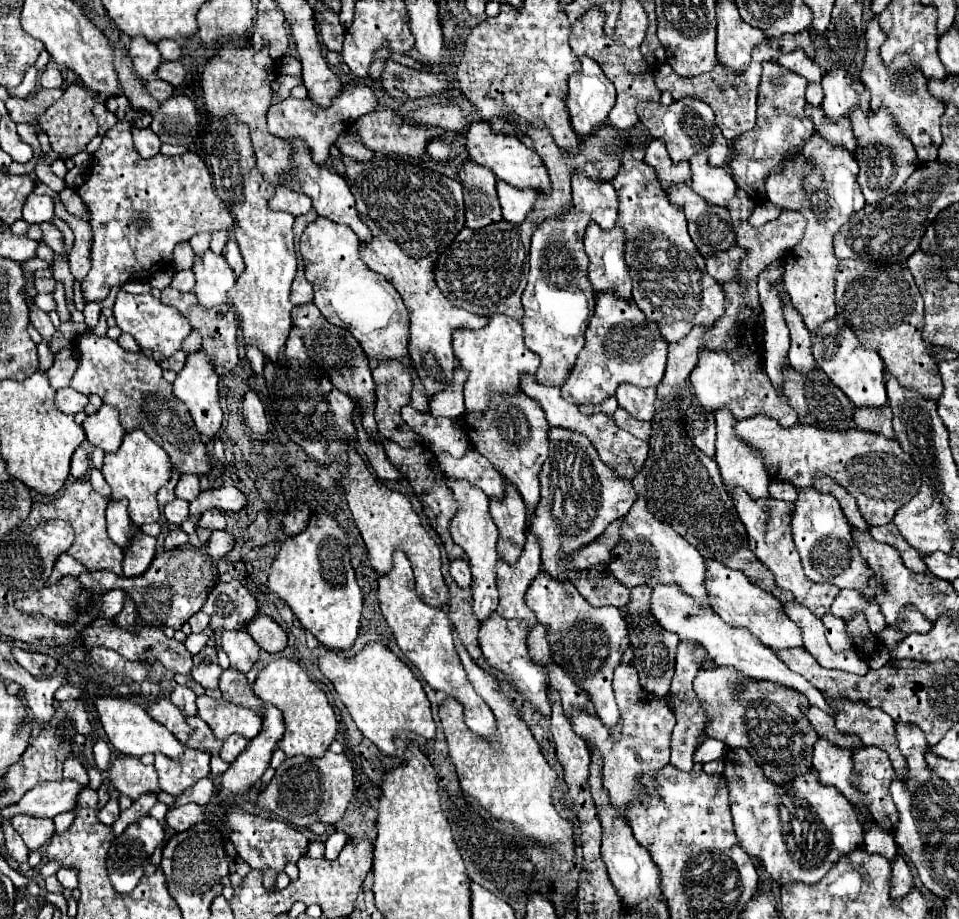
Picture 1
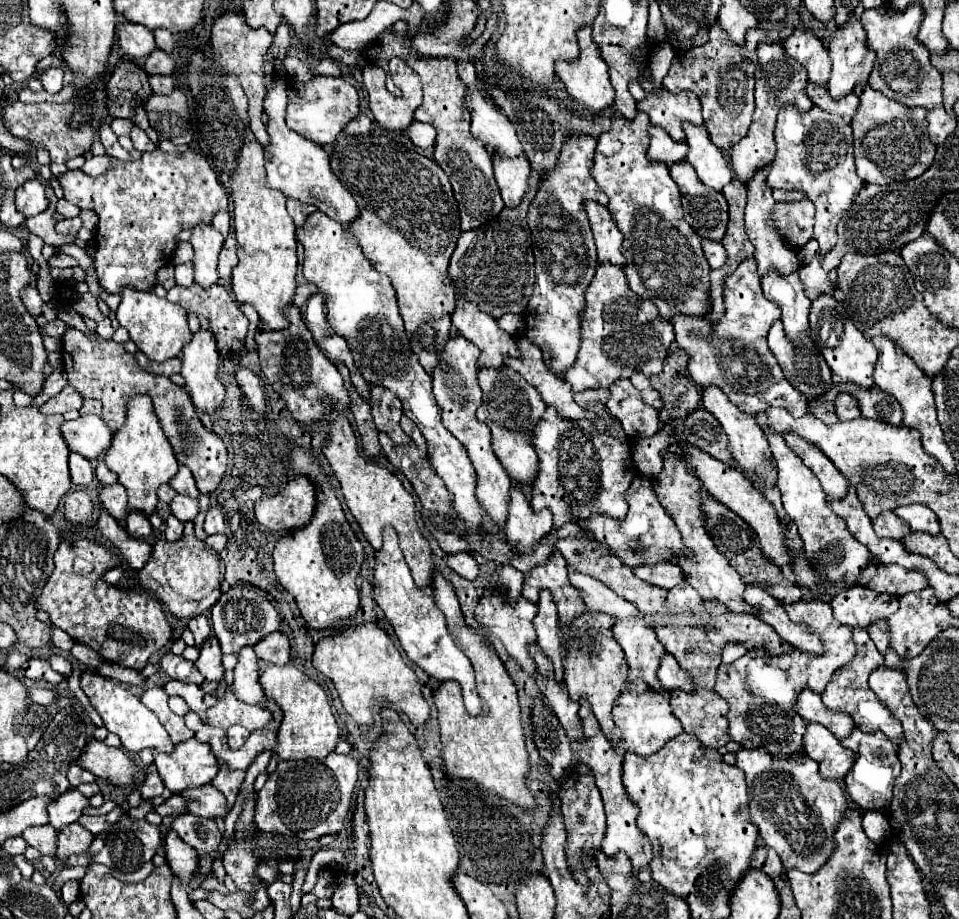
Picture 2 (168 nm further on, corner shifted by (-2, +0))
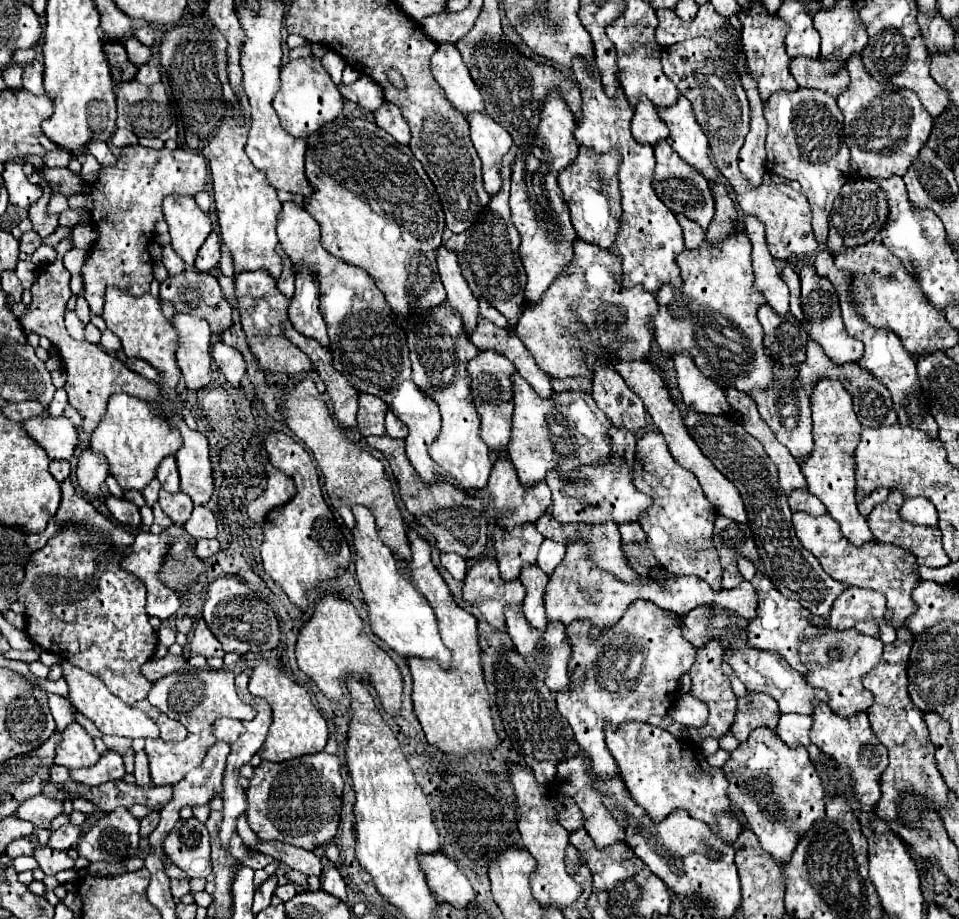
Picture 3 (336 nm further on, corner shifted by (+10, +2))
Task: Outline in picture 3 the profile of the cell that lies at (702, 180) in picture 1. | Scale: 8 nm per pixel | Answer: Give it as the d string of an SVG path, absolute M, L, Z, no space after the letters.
M681 96L681 102L677 102L673 108L661 108L657 112L671 130L671 136L669 136L671 148L689 166L693 166L707 182L715 182L717 168L713 166L713 162L709 158L707 136L703 134L701 126L697 124L697 120L693 116L691 102L685 96Z

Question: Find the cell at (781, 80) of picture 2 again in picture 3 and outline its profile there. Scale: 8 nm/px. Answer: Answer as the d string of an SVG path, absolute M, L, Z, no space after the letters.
M753 4L749 12L739 12L739 22L743 24L743 48L745 48L745 58L747 58L747 68L751 78L757 82L757 90L763 102L769 100L769 96L777 90L787 90L795 92L797 82L793 80L789 66L791 60L785 56L785 24L781 24L779 16L769 16L761 4Z

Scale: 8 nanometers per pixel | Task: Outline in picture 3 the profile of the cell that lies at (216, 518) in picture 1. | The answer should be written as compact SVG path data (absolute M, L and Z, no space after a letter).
M195 506L191 518L185 524L185 532L193 540L215 538L217 536L217 522L215 522L213 512L209 508L205 508L205 506Z

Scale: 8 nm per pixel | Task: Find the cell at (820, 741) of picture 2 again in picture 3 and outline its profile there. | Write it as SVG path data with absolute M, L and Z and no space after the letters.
M783 714L777 726L777 736L787 744L787 746L805 746L809 750L809 756L813 762L819 762L821 750L811 744L809 740L809 730L813 726L811 716L801 716L801 714Z

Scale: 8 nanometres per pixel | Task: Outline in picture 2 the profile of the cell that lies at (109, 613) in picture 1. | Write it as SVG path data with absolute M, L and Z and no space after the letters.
M131 510L131 512L127 514L125 524L127 524L127 532L129 532L133 538L147 538L147 536L153 532L147 516L139 514L137 510Z

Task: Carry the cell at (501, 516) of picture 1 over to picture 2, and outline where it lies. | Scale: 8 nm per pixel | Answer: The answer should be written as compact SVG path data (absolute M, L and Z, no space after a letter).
M451 332L449 344L445 342L445 346L439 350L439 364L437 370L433 370L433 394L443 410L445 428L449 428L449 432L465 446L469 454L477 480L477 500L485 512L499 526L503 526L507 518L511 478L491 448L491 430L475 418L475 412L481 404L481 388L477 382L477 346L473 346L473 342L467 338L461 338L457 332Z

